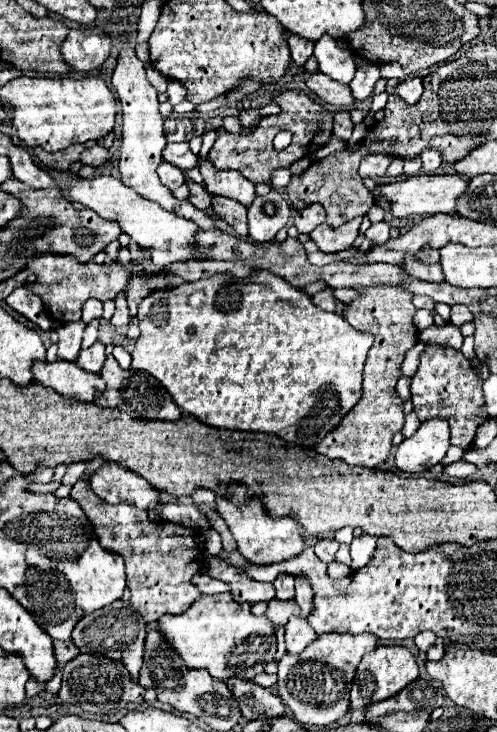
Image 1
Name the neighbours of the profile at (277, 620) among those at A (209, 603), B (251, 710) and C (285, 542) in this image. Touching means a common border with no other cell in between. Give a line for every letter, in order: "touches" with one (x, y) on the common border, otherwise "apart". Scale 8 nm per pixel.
A: touches (269, 622)
B: apart
C: apart

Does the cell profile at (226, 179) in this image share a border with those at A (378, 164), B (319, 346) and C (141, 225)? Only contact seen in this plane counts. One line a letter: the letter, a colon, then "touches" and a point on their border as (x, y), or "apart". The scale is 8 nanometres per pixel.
A: apart
B: apart
C: apart

